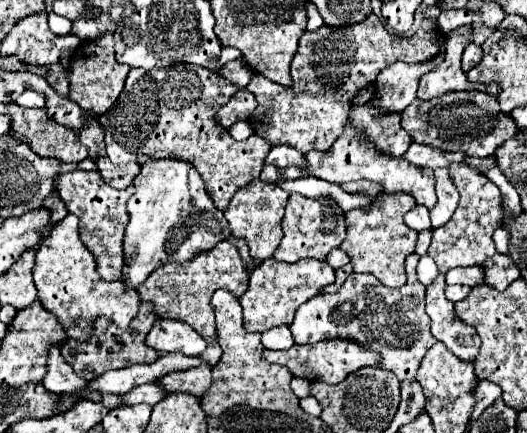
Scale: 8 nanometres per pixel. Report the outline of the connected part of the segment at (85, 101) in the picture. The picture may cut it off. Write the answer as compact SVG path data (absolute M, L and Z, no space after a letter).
M106 31L96 39L86 39L78 45L70 57L70 93L68 99L78 103L82 109L92 109L96 115L106 113L124 89L124 81L130 67L120 65L114 57L114 35Z

